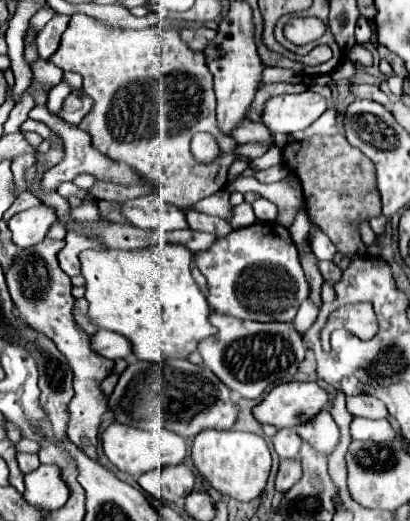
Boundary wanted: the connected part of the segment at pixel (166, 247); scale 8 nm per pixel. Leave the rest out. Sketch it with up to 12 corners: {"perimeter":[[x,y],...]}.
{"perimeter":[[177,244],[81,252],[89,320],[139,360],[215,334]]}

